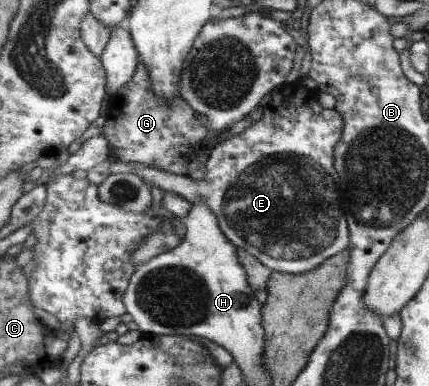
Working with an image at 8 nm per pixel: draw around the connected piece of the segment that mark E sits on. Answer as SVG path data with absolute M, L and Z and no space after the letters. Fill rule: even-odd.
M301 80L285 83L261 109L261 120L211 150L205 162L205 178L200 182L143 163L131 165L133 174L141 176L150 188L155 186L162 192L177 194L191 204L205 204L214 211L223 234L272 271L287 274L309 272L327 258L347 249L350 234L341 206L342 178L334 166L334 149L344 132L344 118L337 110L325 110L317 100L320 92L307 92L308 87L310 84Z

